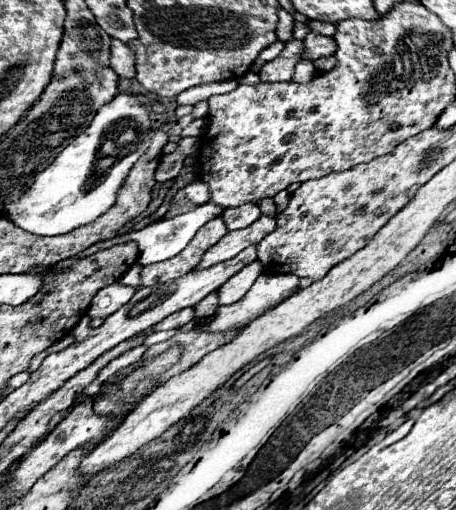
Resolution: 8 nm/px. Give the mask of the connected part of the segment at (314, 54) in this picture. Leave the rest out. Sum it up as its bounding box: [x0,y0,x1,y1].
[303,33,337,61]

